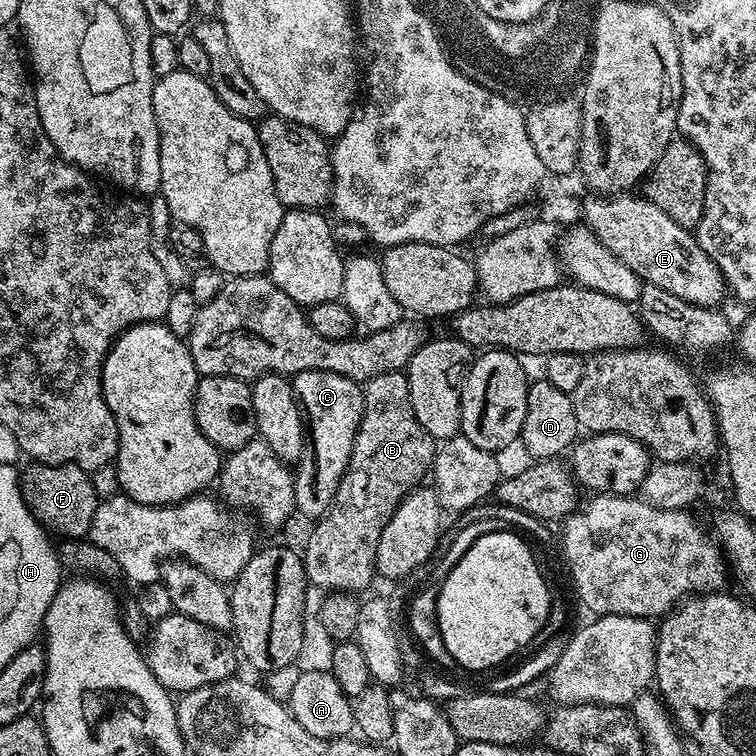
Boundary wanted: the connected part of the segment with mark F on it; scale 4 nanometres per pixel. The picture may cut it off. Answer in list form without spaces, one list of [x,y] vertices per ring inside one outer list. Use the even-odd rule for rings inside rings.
[[[37,463],[35,466],[28,466],[25,472],[19,473],[20,477],[20,493],[24,496],[26,506],[32,511],[33,516],[40,521],[45,529],[51,530],[53,533],[61,532],[64,538],[84,538],[91,533],[92,523],[94,522],[94,514],[98,497],[92,478],[83,468],[74,466],[73,464],[42,464]]]

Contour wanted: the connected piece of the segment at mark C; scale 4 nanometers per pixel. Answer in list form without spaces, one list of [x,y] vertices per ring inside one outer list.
[[[322,370],[298,372],[291,377],[291,382],[304,418],[304,449],[294,465],[295,511],[319,518],[332,505],[344,471],[348,469],[364,409],[364,390],[355,380]]]

